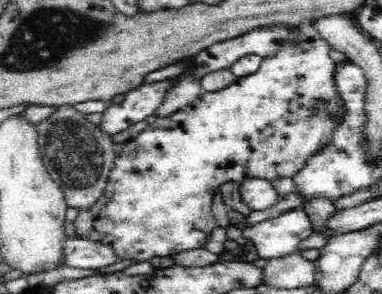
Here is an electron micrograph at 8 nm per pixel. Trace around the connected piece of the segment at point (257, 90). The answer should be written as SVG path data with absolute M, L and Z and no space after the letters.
M304 25L299 32L293 32L289 36L285 46L275 56L263 58L257 72L238 78L233 84L217 92L204 92L202 90L201 96L195 98L189 106L177 110L171 116L156 117L155 121L148 124L134 139L121 144L114 144L116 150L115 165L110 173L107 187L101 194L101 198L93 203L90 212L93 216L95 231L99 233L100 241L115 250L117 260L131 258L136 260L137 263L144 260L149 261L153 256L171 256L189 249L203 248L207 244L213 229L217 227L211 207L213 197L220 190L221 185L227 182L241 184L255 178L272 182L277 178L293 178L297 172L301 172L305 164L307 164L307 160L311 156L315 156L319 150L323 150L329 144L329 141L332 141L333 129L338 127L338 120L344 113L342 102L340 102L337 91L334 89L334 64L337 62L329 56L331 47L326 40L319 36L319 33L312 25Z

